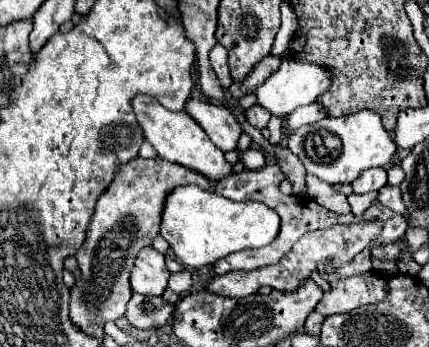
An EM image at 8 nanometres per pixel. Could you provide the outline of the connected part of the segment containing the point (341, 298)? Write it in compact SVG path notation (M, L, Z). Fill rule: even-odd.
M369 271L363 275L343 277L331 283L331 291L323 293L317 309L327 317L335 313L347 313L355 307L363 307L381 301L387 293L387 277L379 271Z

